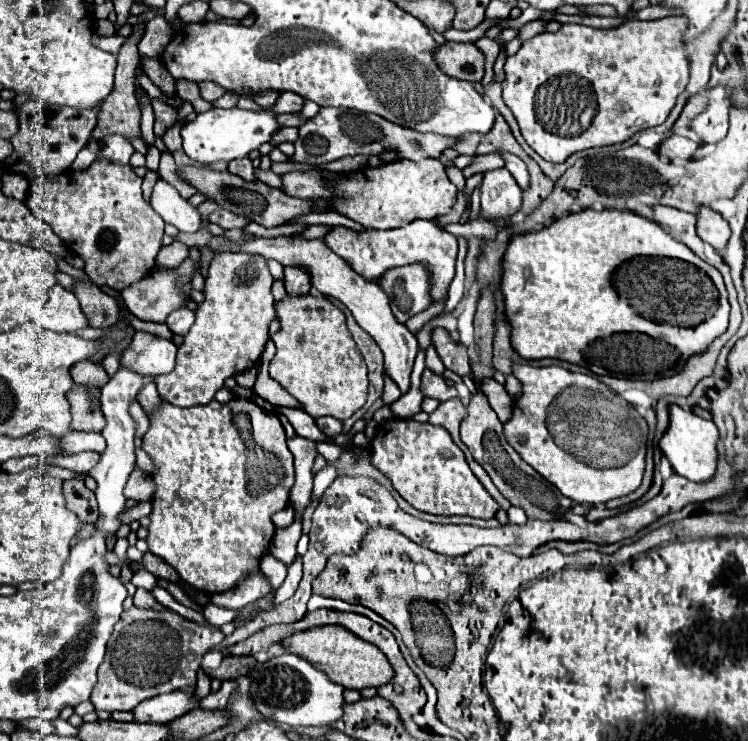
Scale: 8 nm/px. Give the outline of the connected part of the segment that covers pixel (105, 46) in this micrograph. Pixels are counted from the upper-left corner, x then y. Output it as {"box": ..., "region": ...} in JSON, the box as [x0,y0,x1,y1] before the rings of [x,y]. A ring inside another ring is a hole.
{"box":[92,32,126,55],"region":[[[96,32],[92,34],[93,45],[113,55],[117,55],[119,53],[119,50],[126,39],[126,37],[117,34],[110,37],[99,36]]]}

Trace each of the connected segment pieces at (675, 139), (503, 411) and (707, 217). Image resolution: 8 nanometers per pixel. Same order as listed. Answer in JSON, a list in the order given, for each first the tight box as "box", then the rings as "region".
[{"box":[659,134,697,160],"region":[[[673,134],[671,138],[667,138],[661,146],[659,146],[659,154],[665,154],[669,158],[681,158],[681,160],[691,160],[693,154],[697,150],[697,144],[691,142],[685,136],[677,136]]]},{"box":[481,379,514,424],"region":[[[485,379],[481,383],[481,388],[500,422],[502,424],[507,422],[512,416],[514,401],[505,390],[504,385],[499,384],[494,379]]]},{"box":[697,208,731,250],"region":[[[699,208],[697,234],[703,242],[711,244],[715,250],[725,250],[731,238],[731,228],[721,214],[713,212],[711,208]]]}]

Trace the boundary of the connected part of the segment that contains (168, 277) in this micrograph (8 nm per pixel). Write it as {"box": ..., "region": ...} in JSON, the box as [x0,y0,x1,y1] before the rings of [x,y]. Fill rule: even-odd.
{"box":[123,270,185,322],"region":[[[157,270],[149,272],[141,282],[125,288],[123,300],[133,316],[147,322],[165,322],[167,316],[185,302],[177,284],[177,274]]]}

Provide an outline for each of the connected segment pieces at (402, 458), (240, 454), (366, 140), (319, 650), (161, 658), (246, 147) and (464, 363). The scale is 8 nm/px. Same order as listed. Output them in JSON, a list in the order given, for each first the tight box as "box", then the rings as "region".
[{"box":[371,418,499,520],"region":[[[397,418],[383,422],[371,440],[371,460],[393,482],[395,490],[421,512],[441,516],[461,514],[489,520],[499,510],[499,504],[471,472],[461,448],[441,426],[433,426],[429,422],[409,422],[403,418],[399,418],[399,424]]]},{"box":[143,398,295,594],"region":[[[233,398],[227,404],[213,400],[205,406],[177,408],[161,404],[149,418],[151,426],[143,436],[143,450],[153,458],[157,484],[149,526],[149,552],[177,570],[179,578],[197,590],[217,594],[227,592],[237,580],[259,570],[259,560],[267,552],[275,526],[271,514],[289,506],[289,490],[295,482],[293,454],[285,444],[285,430],[277,414],[263,410],[255,402]]]},{"box":[295,108,459,164],"region":[[[321,108],[319,114],[307,120],[299,128],[299,138],[295,142],[295,162],[305,164],[327,164],[339,160],[349,154],[363,154],[363,156],[379,156],[383,150],[397,152],[399,158],[405,160],[423,160],[423,158],[439,158],[445,148],[453,148],[459,138],[455,136],[441,136],[435,132],[417,132],[399,124],[393,124],[377,114],[351,114],[345,108]]]},{"box":[283,626,393,690],"region":[[[323,626],[323,628],[311,628],[301,634],[289,636],[283,646],[291,654],[299,654],[305,660],[309,660],[313,666],[321,668],[325,674],[329,674],[329,680],[341,684],[343,688],[353,688],[353,690],[363,690],[363,688],[379,688],[393,678],[393,668],[385,654],[375,648],[369,642],[363,642],[355,634],[347,632],[345,628],[339,626]]]},{"box":[91,606,223,710],"region":[[[135,606],[125,610],[113,630],[105,660],[99,666],[99,680],[91,694],[95,710],[133,710],[147,698],[193,686],[203,654],[221,640],[223,634],[219,630],[189,622],[173,610],[157,612]]]},{"box":[181,108,281,164],"region":[[[213,108],[209,112],[197,114],[197,118],[181,130],[183,136],[183,150],[185,154],[201,164],[211,162],[231,162],[235,158],[245,158],[251,150],[257,150],[261,144],[271,142],[273,134],[279,132],[281,126],[277,122],[277,114],[273,110],[261,108],[261,110],[243,110],[243,108]]]},{"box":[433,328,469,376],"region":[[[435,328],[433,332],[433,346],[437,348],[437,354],[441,358],[441,362],[445,364],[445,368],[453,370],[459,376],[469,376],[469,358],[467,358],[467,346],[463,346],[461,342],[451,340],[449,332],[445,328]]]}]

